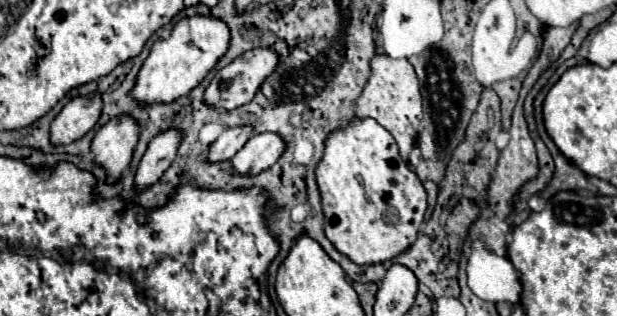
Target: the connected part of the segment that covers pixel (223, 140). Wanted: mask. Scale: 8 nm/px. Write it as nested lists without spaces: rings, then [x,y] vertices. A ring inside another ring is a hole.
[[[235,126],[223,130],[223,134],[209,146],[207,162],[223,162],[231,160],[251,138],[251,128],[247,126]]]

